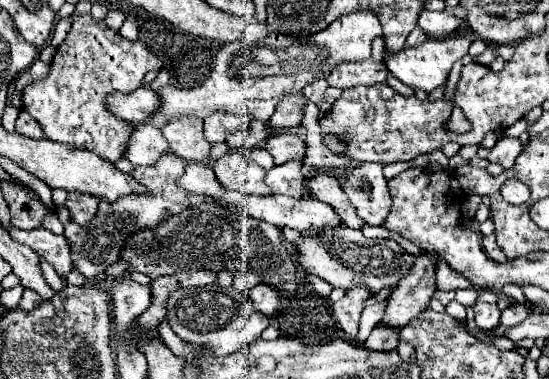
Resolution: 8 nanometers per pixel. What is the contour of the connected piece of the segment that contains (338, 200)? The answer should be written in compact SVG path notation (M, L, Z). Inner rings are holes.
M317 172L313 178L307 180L307 188L315 194L317 200L327 202L335 208L335 212L341 216L341 222L349 228L361 228L363 220L357 216L353 204L349 204L345 192L341 190L341 184L335 176L327 172Z

